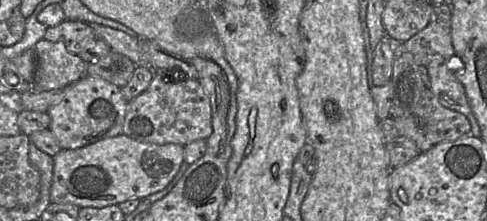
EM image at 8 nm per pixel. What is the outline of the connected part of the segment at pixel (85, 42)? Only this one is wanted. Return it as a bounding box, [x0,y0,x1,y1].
[44,19,97,56]

